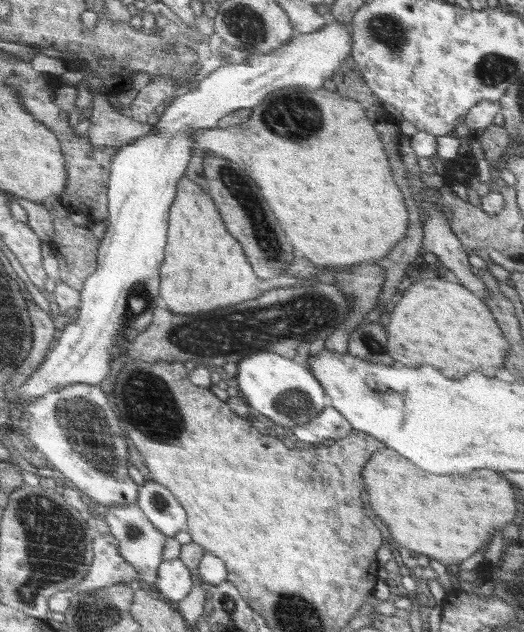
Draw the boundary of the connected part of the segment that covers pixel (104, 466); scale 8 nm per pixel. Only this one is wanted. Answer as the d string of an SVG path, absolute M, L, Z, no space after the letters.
M90 383L69 384L67 387L41 396L41 399L33 400L31 403L27 404L22 421L18 424L18 428L20 433L24 434L24 439L30 440L32 446L43 452L53 464L54 469L61 471L66 476L67 480L71 481L77 489L80 489L82 493L88 495L91 502L97 502L98 505L107 507L136 503L136 498L138 498L138 494L136 494L136 492L138 492L138 484L128 476L128 454L126 454L126 442L124 442L124 436L122 436L122 427L120 422L118 422L118 418L116 418L116 414L112 412L112 408L108 406L106 394L102 392L100 385Z

